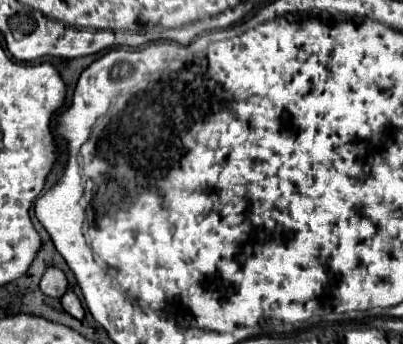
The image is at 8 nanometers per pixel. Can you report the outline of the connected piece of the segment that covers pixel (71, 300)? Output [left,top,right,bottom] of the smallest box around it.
[61,289,85,321]

